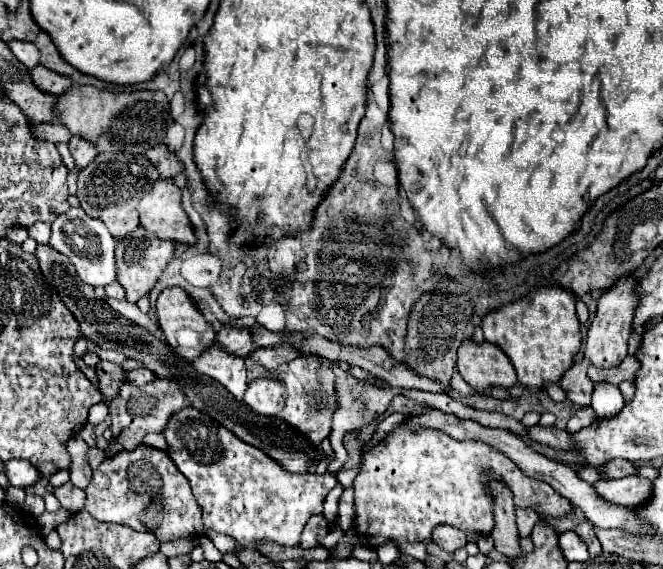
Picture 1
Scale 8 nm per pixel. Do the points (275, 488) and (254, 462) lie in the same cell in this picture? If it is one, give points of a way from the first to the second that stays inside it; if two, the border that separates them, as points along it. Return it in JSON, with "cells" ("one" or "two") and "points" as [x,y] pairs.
{"cells":"one","points":[[273,484]]}

